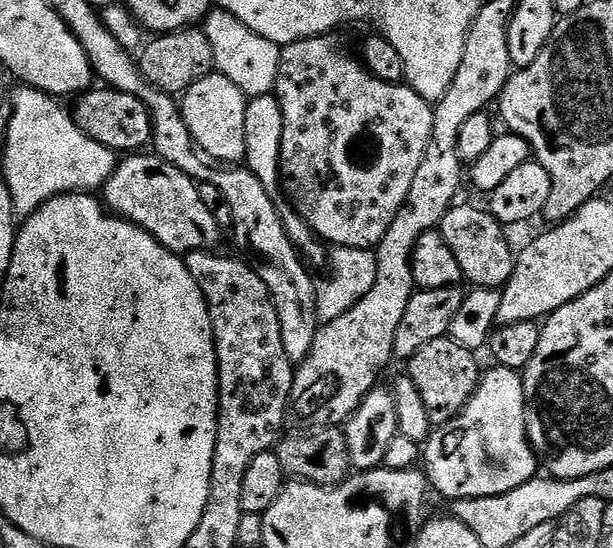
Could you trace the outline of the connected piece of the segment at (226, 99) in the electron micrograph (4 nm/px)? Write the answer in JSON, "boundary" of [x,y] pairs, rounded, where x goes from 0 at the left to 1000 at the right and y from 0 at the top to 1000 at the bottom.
{"boundary":[[[352,130],[325,144],[302,164],[292,190],[318,261],[356,297],[398,296],[403,276],[403,195],[408,179],[377,144]]]}

